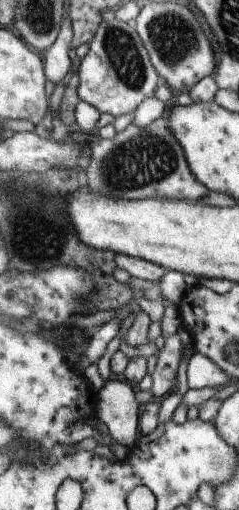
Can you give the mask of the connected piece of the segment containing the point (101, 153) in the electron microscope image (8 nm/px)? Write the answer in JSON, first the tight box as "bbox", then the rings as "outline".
{"bbox":[84,115,208,200],"outline":[[[166,115],[150,122],[147,126],[138,127],[130,122],[112,138],[101,138],[95,132],[84,136],[87,150],[86,186],[90,192],[100,196],[114,196],[123,200],[143,200],[161,198],[178,198],[179,200],[197,200],[206,196],[208,190],[199,184],[188,170],[184,160],[182,148],[178,146],[176,138],[170,134],[166,126]]]}

